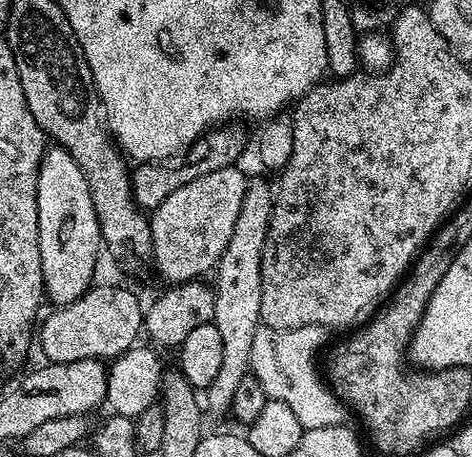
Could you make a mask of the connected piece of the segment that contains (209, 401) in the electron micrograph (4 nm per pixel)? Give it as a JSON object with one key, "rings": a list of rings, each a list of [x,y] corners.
{"rings":[[[251,178],[246,184],[244,205],[240,207],[240,217],[236,217],[236,226],[232,229],[232,238],[228,240],[228,249],[218,259],[216,274],[212,279],[214,288],[214,317],[216,329],[224,341],[224,365],[216,373],[212,385],[204,389],[204,407],[214,415],[226,415],[232,405],[240,380],[251,374],[250,358],[252,341],[256,337],[262,314],[260,297],[262,296],[262,250],[266,234],[270,228],[270,218],[274,212],[276,195],[262,179]]]}

